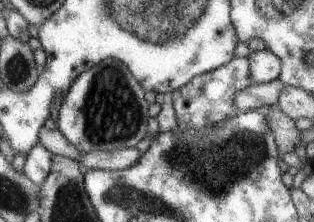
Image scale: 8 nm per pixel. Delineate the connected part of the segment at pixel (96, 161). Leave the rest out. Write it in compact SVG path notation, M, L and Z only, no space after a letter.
M136 147L81 153L80 163L78 164L83 172L90 169L115 171L131 167L140 160L142 155Z

